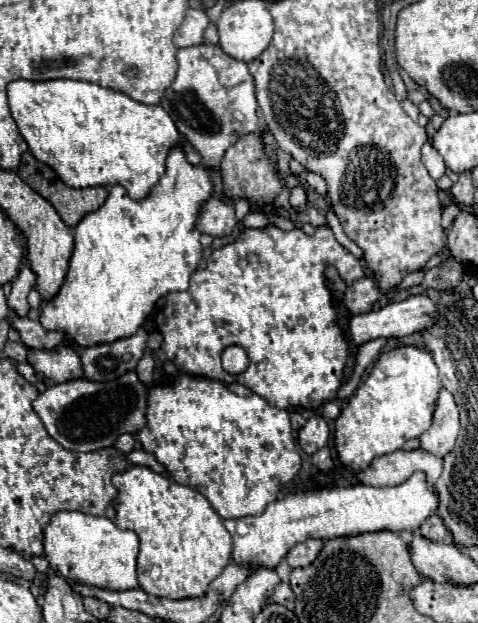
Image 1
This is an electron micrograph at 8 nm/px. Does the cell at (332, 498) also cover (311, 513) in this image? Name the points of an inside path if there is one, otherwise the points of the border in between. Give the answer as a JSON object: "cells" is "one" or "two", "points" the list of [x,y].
{"cells":"one","points":[[319,503]]}

